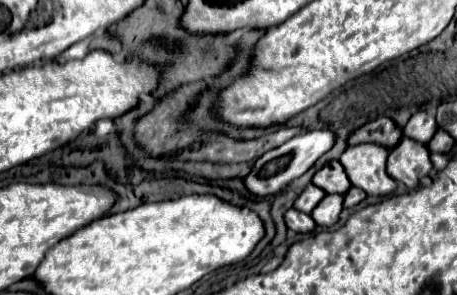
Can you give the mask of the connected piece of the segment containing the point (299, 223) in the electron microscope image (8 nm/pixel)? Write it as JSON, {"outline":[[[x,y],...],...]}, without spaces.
{"outline":[[[295,208],[285,214],[285,220],[287,220],[287,226],[291,230],[295,230],[295,232],[313,232],[317,228],[315,220],[309,214],[303,214],[303,212],[295,210]]]}

